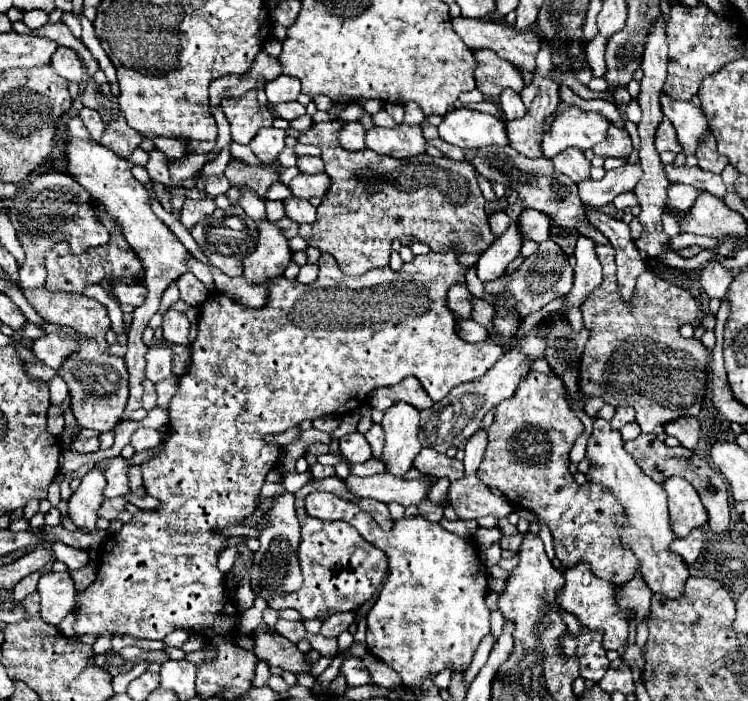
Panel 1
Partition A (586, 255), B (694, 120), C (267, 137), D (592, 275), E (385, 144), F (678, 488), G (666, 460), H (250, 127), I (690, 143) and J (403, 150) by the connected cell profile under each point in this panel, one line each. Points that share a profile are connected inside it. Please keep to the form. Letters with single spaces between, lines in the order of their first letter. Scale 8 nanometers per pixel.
A D
B I
C
E J
F
G
H

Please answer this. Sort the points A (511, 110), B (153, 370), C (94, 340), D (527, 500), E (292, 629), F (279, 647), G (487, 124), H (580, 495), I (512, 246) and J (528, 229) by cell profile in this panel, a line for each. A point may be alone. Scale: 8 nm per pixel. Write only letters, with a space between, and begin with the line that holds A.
A
B
C
D H
E
F
G
I
J

